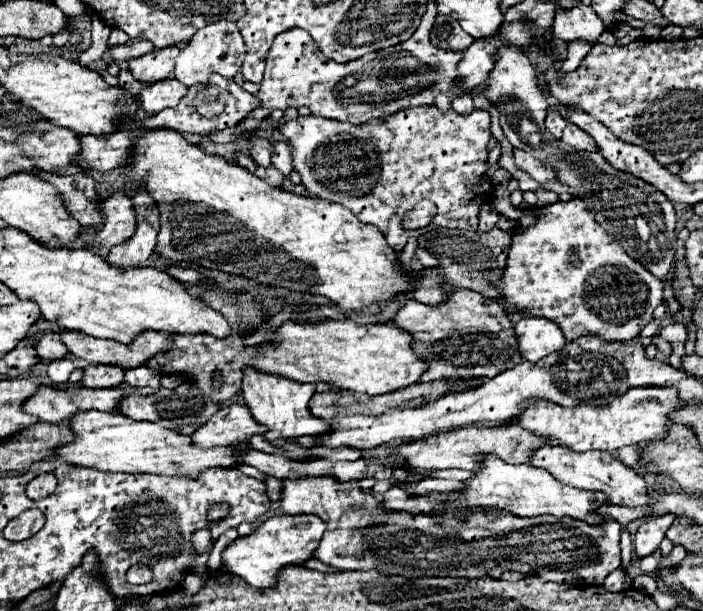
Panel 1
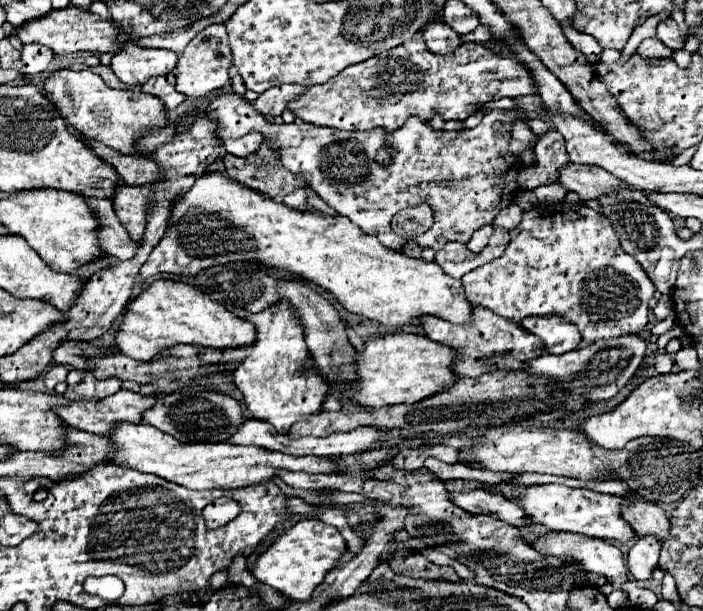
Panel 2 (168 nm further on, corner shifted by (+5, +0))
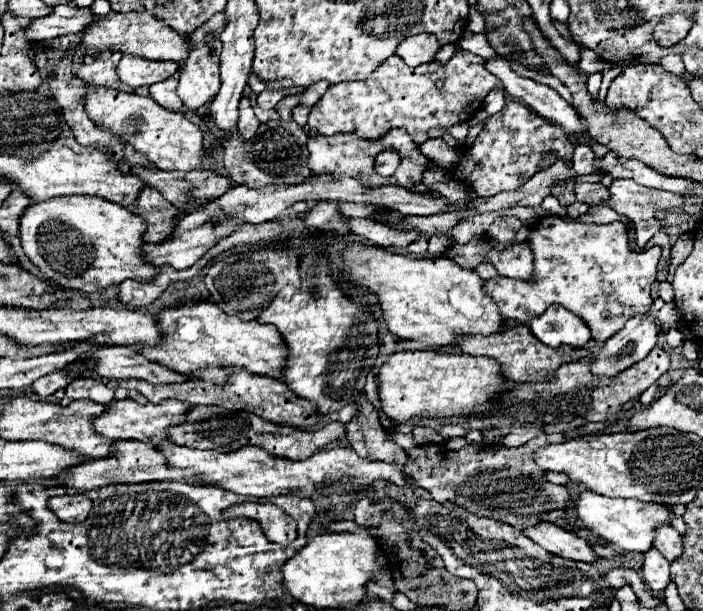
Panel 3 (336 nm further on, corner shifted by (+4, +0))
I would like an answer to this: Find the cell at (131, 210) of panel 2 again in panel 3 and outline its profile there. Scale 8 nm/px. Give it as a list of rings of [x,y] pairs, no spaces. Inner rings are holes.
[[[145,186],[131,206],[131,212],[141,216],[147,224],[143,232],[145,242],[163,242],[175,228],[175,214],[179,214],[179,208],[167,202],[155,188]]]

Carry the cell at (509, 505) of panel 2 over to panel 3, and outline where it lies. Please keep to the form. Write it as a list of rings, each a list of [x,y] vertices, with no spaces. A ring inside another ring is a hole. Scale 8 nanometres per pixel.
[[[541,520],[539,524],[521,528],[521,532],[525,536],[529,536],[533,542],[537,542],[539,546],[543,546],[545,550],[549,550],[551,554],[557,554],[557,556],[563,556],[569,560],[583,560],[583,562],[593,562],[597,558],[595,552],[589,548],[589,544],[583,538],[579,538],[571,530],[559,528],[551,522]]]

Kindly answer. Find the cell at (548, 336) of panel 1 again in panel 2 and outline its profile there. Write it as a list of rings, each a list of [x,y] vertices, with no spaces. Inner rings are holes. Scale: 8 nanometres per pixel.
[[[546,316],[546,318],[524,318],[522,326],[544,340],[548,354],[564,354],[570,350],[576,350],[580,346],[580,332],[572,322],[566,322],[566,318],[558,316]]]

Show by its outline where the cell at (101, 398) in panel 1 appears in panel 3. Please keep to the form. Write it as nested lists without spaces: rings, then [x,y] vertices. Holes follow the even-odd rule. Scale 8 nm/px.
[[[131,398],[113,400],[111,404],[105,406],[105,410],[99,416],[93,418],[93,428],[97,434],[103,434],[109,440],[153,442],[153,440],[167,438],[167,426],[173,426],[175,422],[183,422],[185,412],[187,412],[187,404],[179,400],[163,400],[159,404],[153,404],[153,402],[139,404]]]

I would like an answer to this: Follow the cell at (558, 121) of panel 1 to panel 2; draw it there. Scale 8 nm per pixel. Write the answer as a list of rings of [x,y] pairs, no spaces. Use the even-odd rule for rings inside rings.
[[[556,130],[546,132],[538,140],[534,154],[538,158],[538,166],[534,170],[524,170],[518,174],[518,186],[524,190],[554,184],[558,180],[558,168],[570,162],[564,148],[564,138]]]

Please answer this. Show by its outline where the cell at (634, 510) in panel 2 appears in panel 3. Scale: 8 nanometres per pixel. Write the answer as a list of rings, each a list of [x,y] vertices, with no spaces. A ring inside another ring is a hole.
[[[659,524],[655,528],[653,546],[671,562],[681,554],[681,534],[671,524]]]

